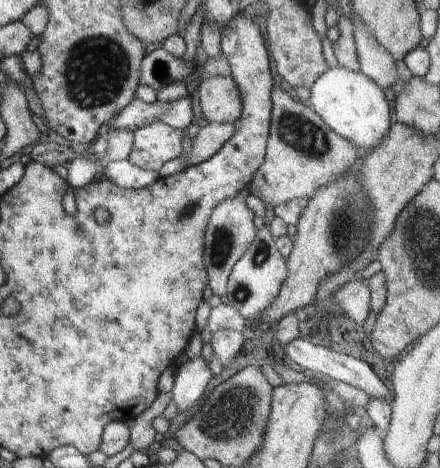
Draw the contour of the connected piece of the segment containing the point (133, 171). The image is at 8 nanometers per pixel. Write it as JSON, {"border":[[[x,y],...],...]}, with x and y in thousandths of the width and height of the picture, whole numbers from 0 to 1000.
{"border":[[[293,340],[250,346],[236,376],[277,404],[327,404],[366,380],[359,365],[316,359]]]}

